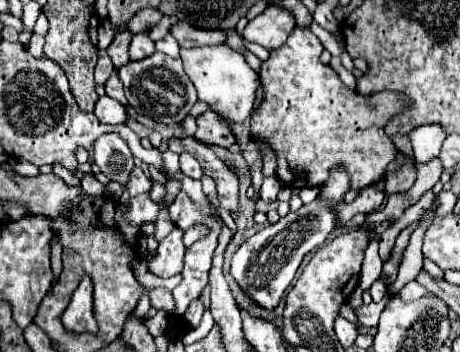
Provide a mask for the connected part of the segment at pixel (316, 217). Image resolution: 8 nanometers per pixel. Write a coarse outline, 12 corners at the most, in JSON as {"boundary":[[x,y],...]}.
{"boundary":[[343,166],[311,204],[245,240],[231,276],[275,310],[303,256],[339,228]]}

